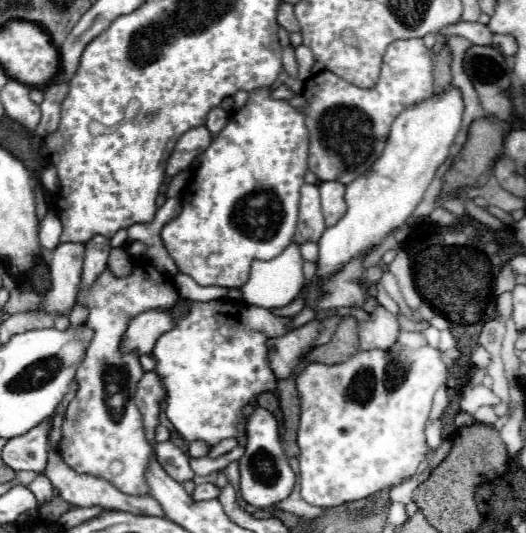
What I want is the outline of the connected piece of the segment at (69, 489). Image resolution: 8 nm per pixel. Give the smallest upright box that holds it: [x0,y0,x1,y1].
[44,450,164,516]

